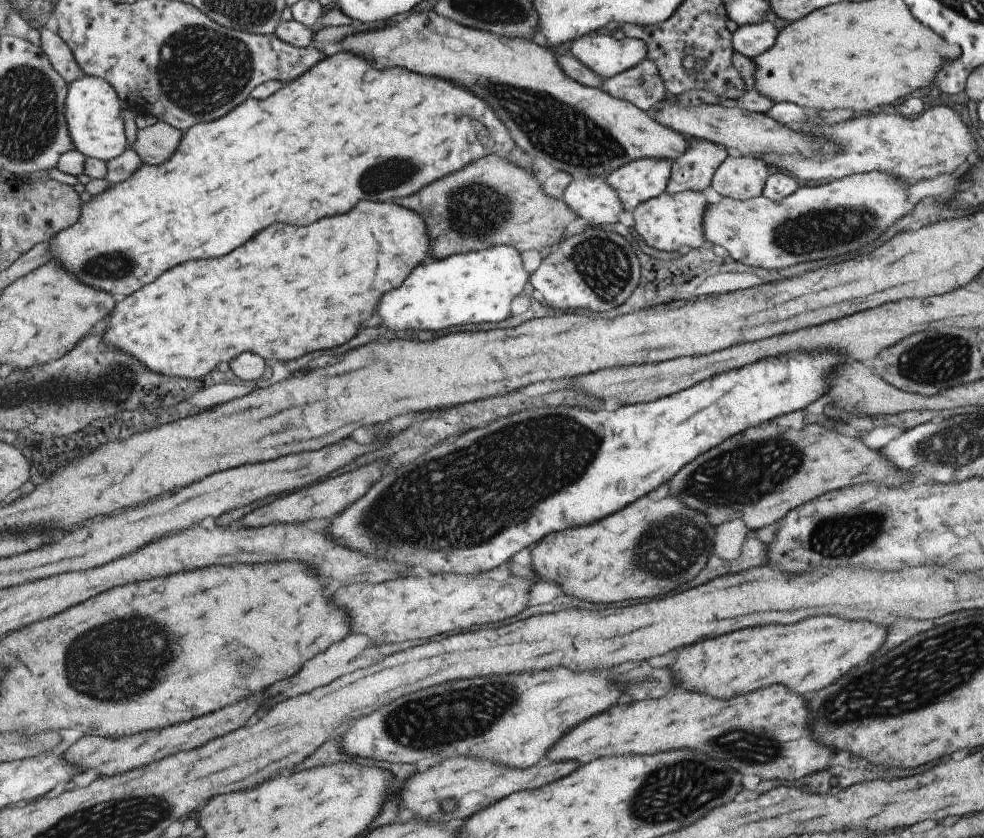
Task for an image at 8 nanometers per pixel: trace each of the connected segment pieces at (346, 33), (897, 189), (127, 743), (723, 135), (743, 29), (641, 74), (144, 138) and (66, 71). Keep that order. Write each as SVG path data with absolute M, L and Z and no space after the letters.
M400 14L393 16L393 18L389 20L377 20L377 22L371 22L371 24L367 24L367 22L363 22L358 26L327 26L327 27L319 27L317 32L313 34L312 40L315 49L319 52L324 52L324 48L327 45L333 45L335 43L340 43L346 37L355 36L355 34L359 34L359 32L365 33L367 30L374 30L377 28L381 28L389 22L399 21Z
M871 171L841 177L818 186L807 184L805 187L797 187L795 192L777 202L767 200L762 194L745 201L721 197L720 202L706 206L702 218L704 240L710 246L714 244L723 246L733 260L761 268L785 268L797 262L849 254L877 240L886 231L887 226L891 226L895 220L913 210L914 204L909 204L906 193L909 185L889 173Z
M253 696L253 698L247 698L247 700L239 702L239 708L237 708L237 702L235 702L231 706L225 706L219 712L213 712L213 714L189 720L185 724L177 724L177 728L171 726L171 728L165 728L165 730L159 730L159 732L143 732L143 734L135 734L135 736L127 736L127 738L117 738L117 740L85 736L77 744L73 744L69 750L65 750L65 758L69 762L75 762L75 766L79 766L79 773L87 772L87 770L96 770L98 779L114 777L121 774L121 772L127 772L127 770L145 766L149 762L155 762L157 758L161 760L161 758L171 756L175 752L197 748L197 746L201 746L203 742L207 742L211 738L217 738L221 734L227 734L227 732L235 730L237 726L243 726L243 722L253 714L257 704L261 704L261 698Z
M670 102L669 106L665 106L660 112L655 115L655 120L664 127L669 127L682 135L689 137L697 137L711 141L716 145L722 146L730 153L735 153L739 156L761 157L762 155L776 155L777 157L793 157L798 155L801 158L808 159L809 157L817 157L819 154L827 155L828 151L835 151L836 144L826 141L823 137L817 135L810 137L805 133L795 131L791 127L786 127L778 123L775 119L768 117L765 114L754 113L745 109L728 108L722 105L699 105L698 107L682 107L678 102Z
M771 19L754 25L738 26L731 33L732 50L753 59L775 44L778 32Z
M647 59L610 79L604 79L599 89L615 98L630 102L643 112L664 100L666 90L657 67Z
M158 120L153 125L137 129L136 142L130 147L145 164L163 164L175 152L182 133L169 123Z
M47 25L45 28L39 29L39 32L42 41L41 48L54 63L55 70L58 70L68 83L86 76L76 59L75 53L71 50L70 44L63 40L63 37L53 26Z

